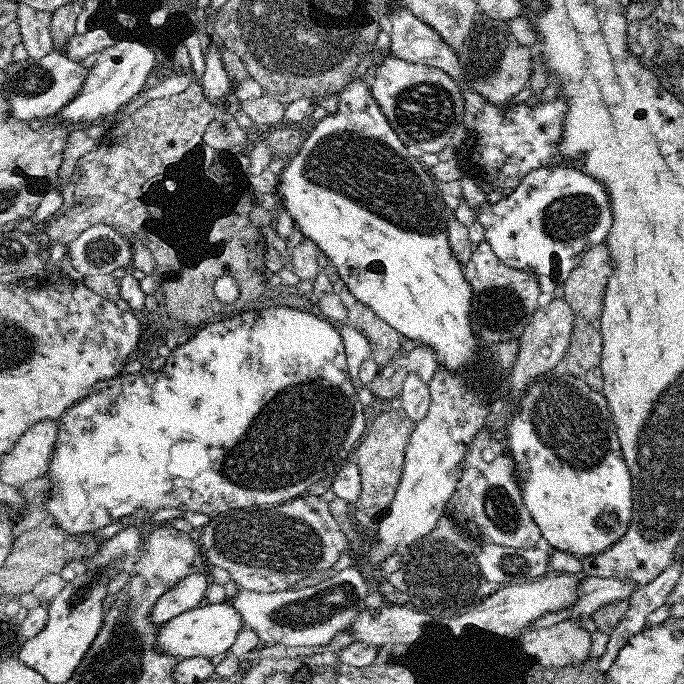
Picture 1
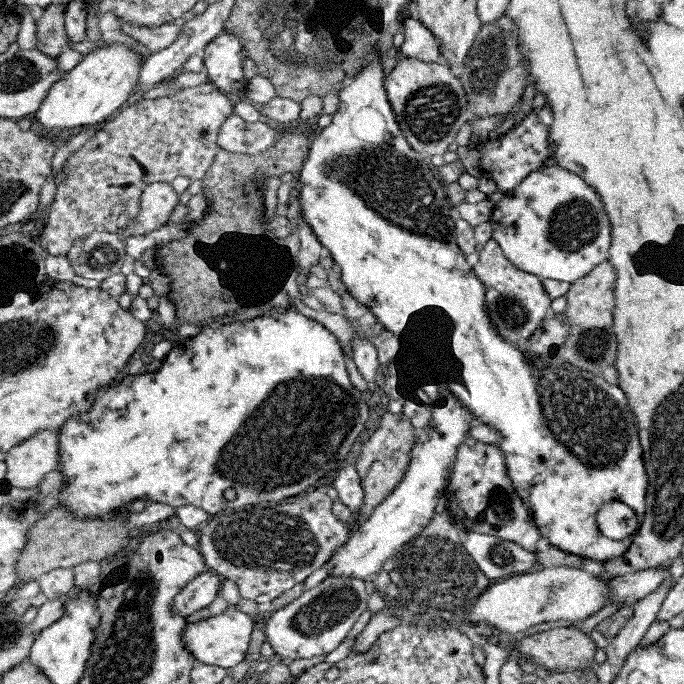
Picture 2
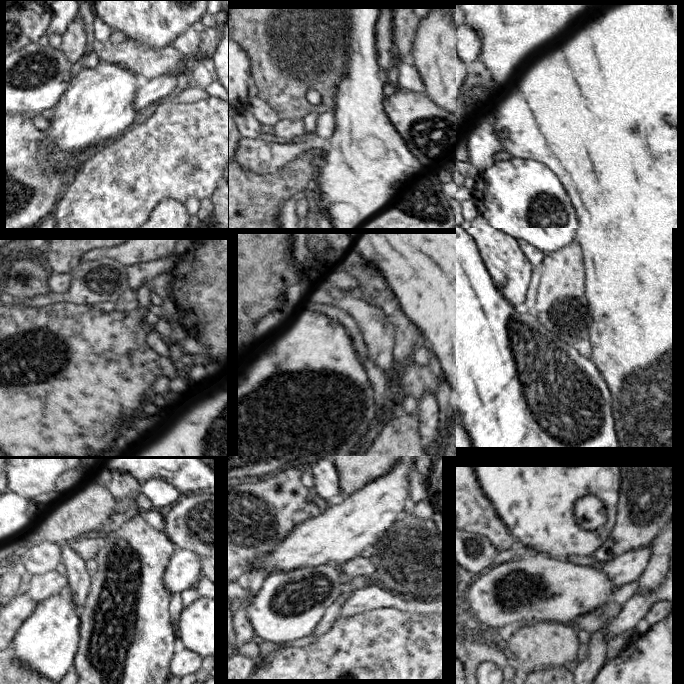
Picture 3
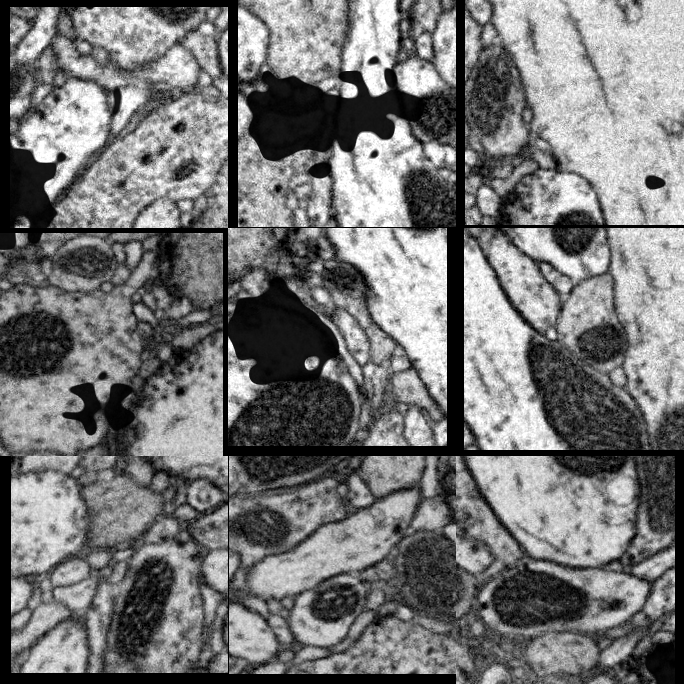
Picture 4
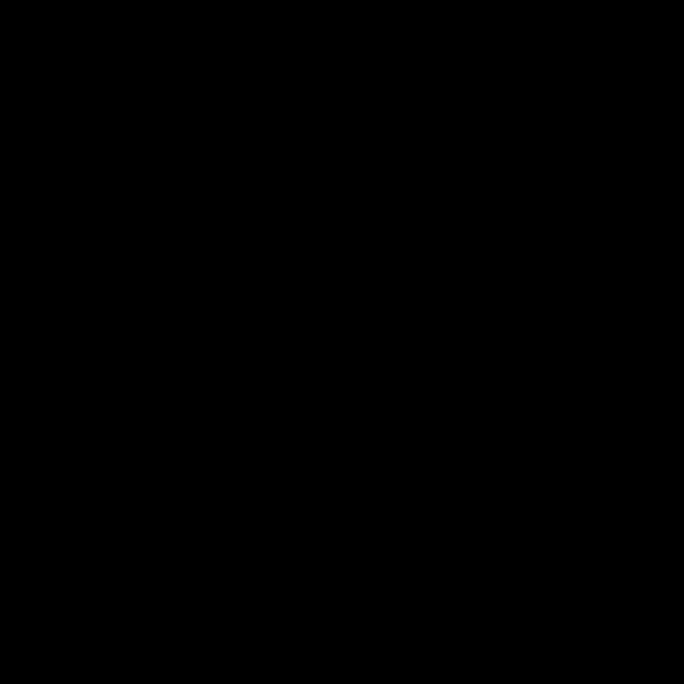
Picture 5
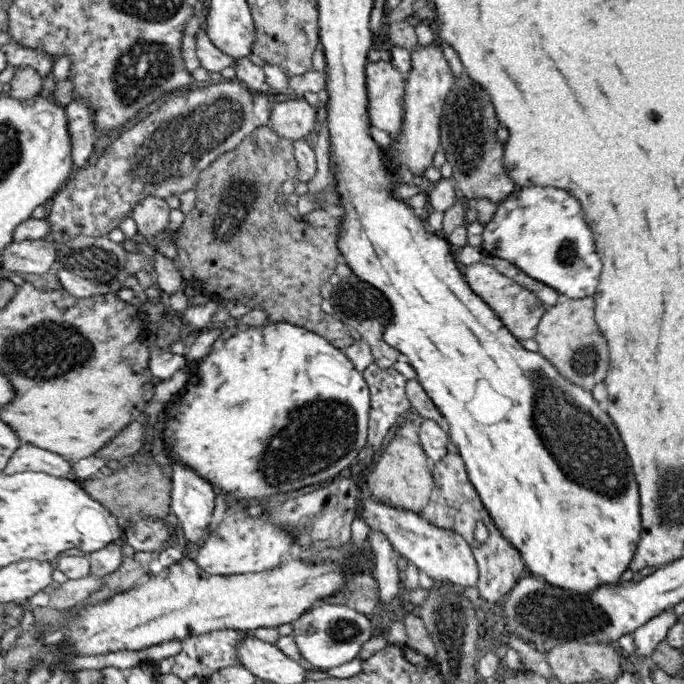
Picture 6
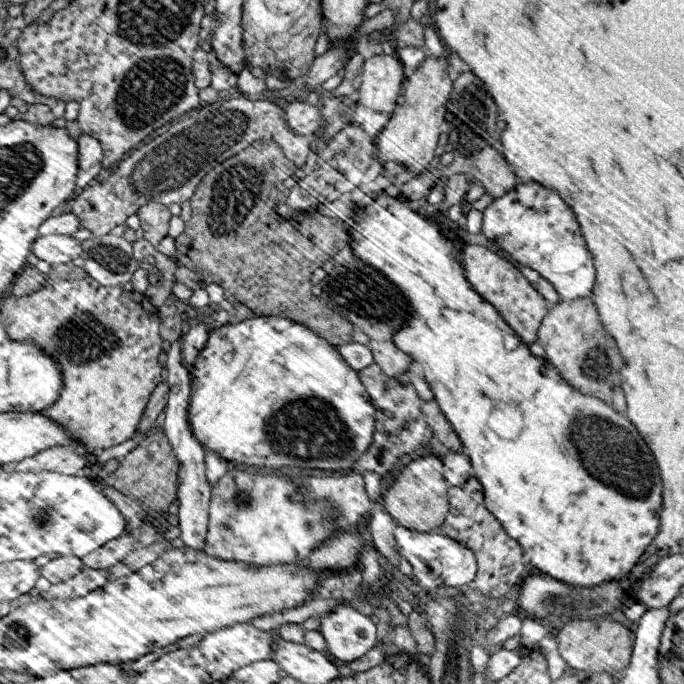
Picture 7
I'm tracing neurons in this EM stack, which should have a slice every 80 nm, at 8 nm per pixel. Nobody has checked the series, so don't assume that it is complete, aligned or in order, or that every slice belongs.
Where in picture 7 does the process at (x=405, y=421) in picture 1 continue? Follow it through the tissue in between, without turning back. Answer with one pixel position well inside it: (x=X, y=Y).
(x=418, y=501)

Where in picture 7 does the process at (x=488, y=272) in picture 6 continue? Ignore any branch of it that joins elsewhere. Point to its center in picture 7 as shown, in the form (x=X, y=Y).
(x=521, y=306)

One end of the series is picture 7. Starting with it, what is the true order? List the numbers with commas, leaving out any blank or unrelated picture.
7, 6, 4, 3, 2, 1

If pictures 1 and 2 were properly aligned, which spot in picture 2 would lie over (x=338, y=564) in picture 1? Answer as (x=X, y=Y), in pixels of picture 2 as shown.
(x=336, y=564)

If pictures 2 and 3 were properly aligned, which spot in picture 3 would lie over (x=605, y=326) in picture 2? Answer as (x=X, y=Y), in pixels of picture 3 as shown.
(x=579, y=295)

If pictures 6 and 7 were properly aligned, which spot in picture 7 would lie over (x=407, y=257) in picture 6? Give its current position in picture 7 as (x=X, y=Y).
(x=409, y=237)

